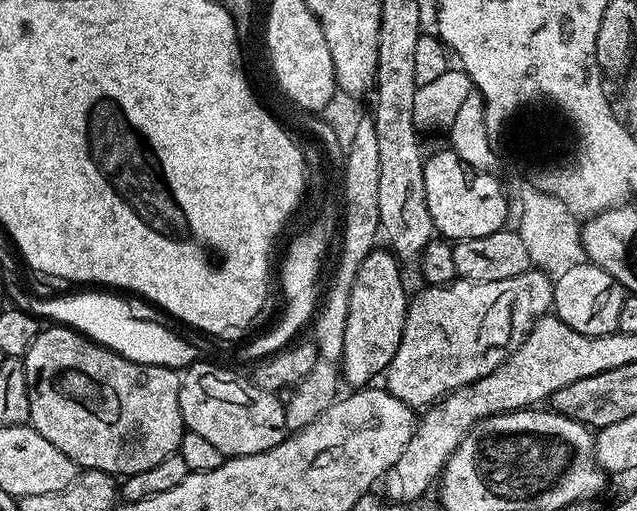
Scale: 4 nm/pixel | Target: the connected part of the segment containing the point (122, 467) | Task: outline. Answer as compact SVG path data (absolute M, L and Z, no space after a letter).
M66 326L44 327L37 334L33 346L29 346L26 356L22 357L23 364L27 368L27 381L31 387L31 419L30 427L45 438L45 442L53 442L61 454L65 454L83 470L93 472L107 472L116 478L126 478L133 474L141 474L141 470L149 470L149 466L157 466L157 462L165 462L165 458L176 455L179 443L184 434L183 415L181 414L181 402L179 401L179 385L181 376L174 368L163 368L161 365L138 364L129 361L118 353L104 348L103 345L95 343L90 337L83 335L75 329Z

